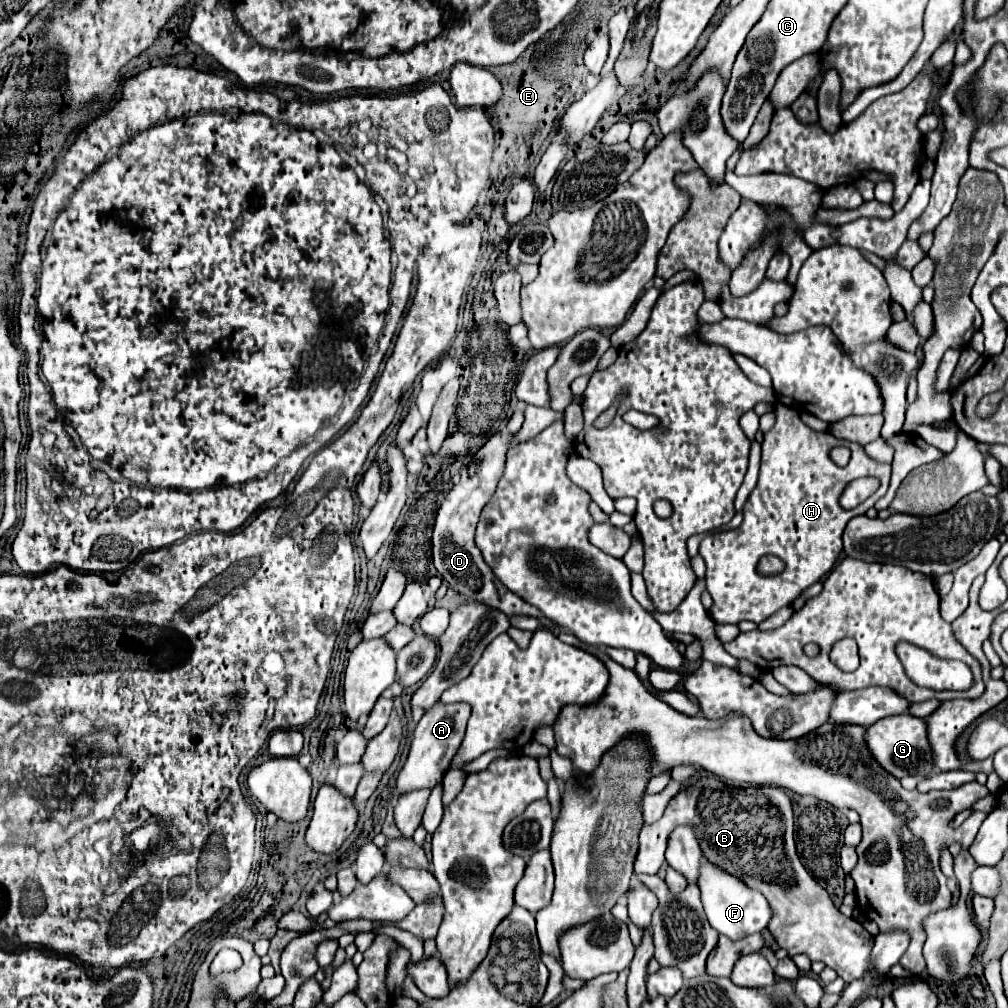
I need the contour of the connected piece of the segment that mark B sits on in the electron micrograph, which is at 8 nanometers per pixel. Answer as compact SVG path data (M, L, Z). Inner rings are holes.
M716 776L698 778L668 802L664 816L658 822L642 828L640 850L634 862L636 874L656 874L664 862L668 832L672 832L676 824L688 824L694 828L706 860L726 868L726 872L732 872L734 876L740 876L740 880L750 888L760 890L768 898L776 910L768 930L780 948L788 950L790 958L806 954L812 962L820 960L836 970L846 984L862 980L870 972L874 938L864 932L860 922L842 916L832 904L828 892L802 866L792 836L792 800L782 788L740 788L728 786Z

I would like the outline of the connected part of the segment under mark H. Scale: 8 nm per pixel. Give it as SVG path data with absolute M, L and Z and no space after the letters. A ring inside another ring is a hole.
M778 404L774 411L776 428L764 434L760 478L744 506L742 526L728 532L708 534L699 547L699 554L706 564L706 586L714 600L710 614L718 624L738 624L742 620L760 624L782 606L792 604L804 588L812 586L832 570L842 552L842 532L848 520L866 514L866 510L888 490L890 466L868 458L860 444L838 440L830 432L808 428L796 410L784 408L782 404ZM840 444L852 450L852 458L844 468L830 460L830 450ZM862 476L878 478L880 488L858 508L844 510L840 506L844 488ZM764 554L778 556L786 564L786 570L778 576L758 574L756 564Z

